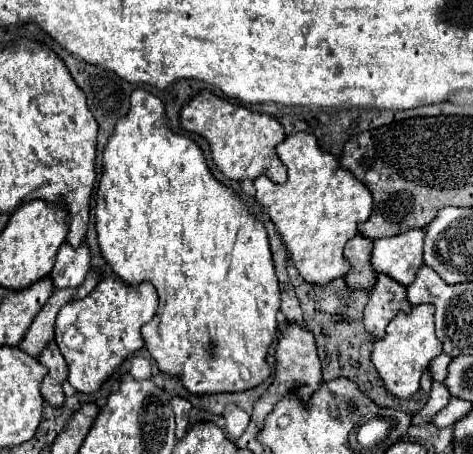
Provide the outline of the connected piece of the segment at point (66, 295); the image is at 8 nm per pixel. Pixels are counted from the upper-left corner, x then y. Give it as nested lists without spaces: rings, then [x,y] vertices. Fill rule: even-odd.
[[[89,272],[87,280],[81,288],[65,288],[61,292],[53,292],[51,298],[47,300],[47,304],[41,308],[41,312],[31,322],[29,332],[21,338],[17,348],[27,352],[29,356],[37,358],[45,350],[45,346],[55,338],[55,332],[53,332],[55,330],[55,318],[57,318],[57,312],[61,310],[61,306],[65,306],[71,300],[85,298],[97,286],[97,282],[99,282],[99,274]]]

